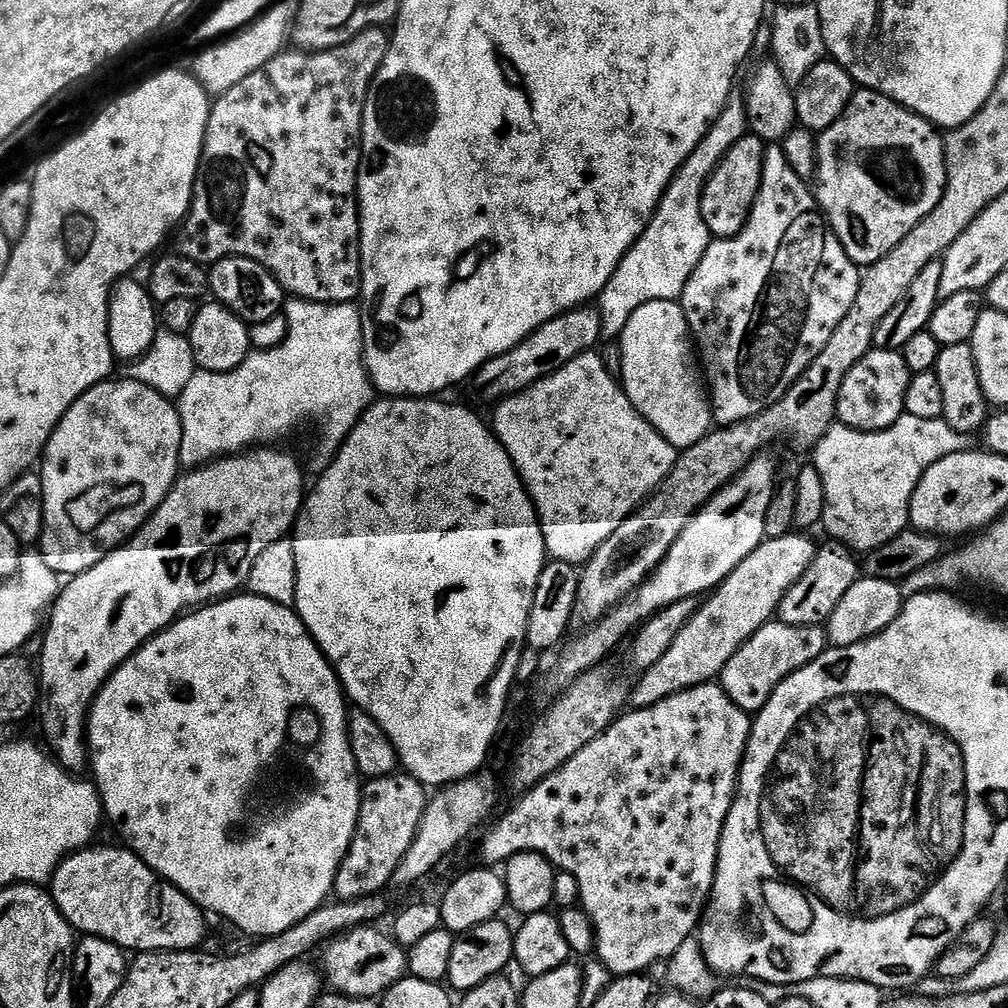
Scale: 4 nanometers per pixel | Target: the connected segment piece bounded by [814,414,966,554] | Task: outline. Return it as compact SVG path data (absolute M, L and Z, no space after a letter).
M910 415L901 416L900 420L881 432L861 432L858 428L850 428L847 426L833 426L828 435L820 441L818 447L815 449L814 466L818 470L818 474L824 483L824 519L822 521L822 528L832 535L833 541L839 542L845 548L851 550L856 554L867 554L873 552L878 546L882 546L886 542L890 542L900 532L905 531L909 527L910 521L908 519L908 507L912 501L914 490L918 486L920 479L926 474L926 470L930 470L930 466L934 466L934 462L938 462L942 458L946 458L955 452L965 451L966 440L965 437L959 436L956 431L950 427L942 418L935 420L934 418L914 418Z

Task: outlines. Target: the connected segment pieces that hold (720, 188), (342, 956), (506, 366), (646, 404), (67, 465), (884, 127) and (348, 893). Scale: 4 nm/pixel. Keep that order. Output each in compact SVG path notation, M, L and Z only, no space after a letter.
M745 134L722 157L720 164L712 171L711 178L704 183L702 218L715 239L729 240L731 236L739 236L740 231L748 225L752 207L756 205L762 186L765 151L765 141L755 134Z
M361 926L337 935L323 949L324 956L328 959L326 984L327 987L328 984L332 987L329 989L333 993L341 996L380 998L388 989L405 979L408 972L408 953L399 944L390 943L389 933L384 932L379 932L376 926Z
M585 306L567 312L543 324L535 334L526 337L506 354L495 356L489 364L485 364L474 377L476 392L482 399L492 400L491 402L499 402L525 392L531 384L537 384L562 370L566 362L574 362L574 358L578 358L583 352L593 351L597 347L596 343L601 343L603 335L602 318L595 307Z
M655 300L630 316L618 341L622 354L624 392L640 414L677 451L684 451L711 432L714 413L696 361L689 324L679 301Z
M109 378L103 384L95 384L93 388L86 390L86 394L79 396L70 406L70 410L66 410L66 414L60 419L56 429L52 431L52 437L44 445L42 453L44 469L39 469L38 472L44 487L44 533L40 536L38 551L44 557L48 569L64 578L80 576L98 562L102 562L108 553L131 540L152 519L152 513L168 497L169 490L182 472L180 463L182 422L180 421L179 407L171 399L159 393L158 390L144 385L141 381L129 378L115 380Z
M857 91L850 102L850 106L842 114L842 118L838 118L838 122L834 122L834 126L830 126L825 132L819 133L816 141L816 179L814 181L816 203L820 205L820 211L826 217L830 231L840 239L846 254L858 266L873 264L886 254L890 254L890 250L894 250L894 246L898 246L898 242L902 242L902 238L906 238L906 234L910 234L910 230L914 230L914 226L918 226L918 222L922 222L922 218L926 218L926 214L930 214L930 210L934 210L934 206L938 206L947 181L948 175L944 161L944 136L937 131L929 120L917 116L909 108L903 108L890 97L883 96L881 92Z
M393 774L382 780L368 780L362 788L367 797L360 807L360 822L352 845L336 875L334 896L337 901L361 900L385 891L392 883L394 870L410 850L430 799L425 785L407 774Z

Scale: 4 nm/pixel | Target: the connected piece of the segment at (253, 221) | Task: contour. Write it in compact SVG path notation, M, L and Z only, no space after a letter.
M371 28L358 34L349 44L331 48L325 52L301 52L288 50L260 68L250 78L242 78L238 86L219 93L208 116L204 153L200 159L200 172L196 175L196 189L192 195L192 211L183 221L184 241L179 251L194 262L205 266L217 264L227 256L250 258L278 278L285 293L301 300L312 300L315 304L350 304L360 294L360 201L356 198L356 175L360 173L360 131L368 91L372 79L378 74L388 53L390 36L384 28Z

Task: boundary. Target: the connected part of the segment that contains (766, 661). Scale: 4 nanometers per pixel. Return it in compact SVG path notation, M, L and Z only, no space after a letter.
M770 622L762 626L726 662L718 677L724 693L736 705L749 714L761 712L774 690L787 676L793 676L799 668L805 668L826 651L826 632L823 627L795 628L789 624Z

